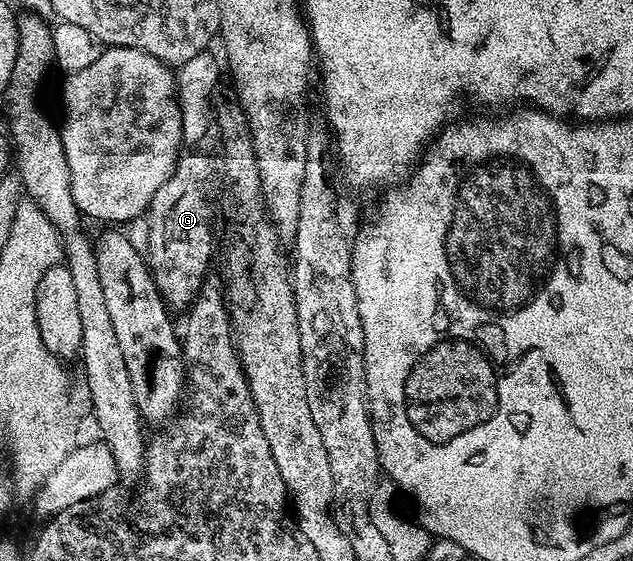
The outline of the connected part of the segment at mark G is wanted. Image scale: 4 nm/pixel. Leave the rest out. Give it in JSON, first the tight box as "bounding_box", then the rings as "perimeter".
{"bounding_box":[146,154,212,309],"perimeter":[[[181,154],[176,161],[176,168],[171,177],[154,193],[146,212],[148,219],[148,251],[146,262],[152,271],[154,281],[158,285],[161,297],[169,308],[187,309],[191,307],[208,275],[208,261],[212,257],[212,203],[208,198],[212,195],[212,159],[208,155]]]}

